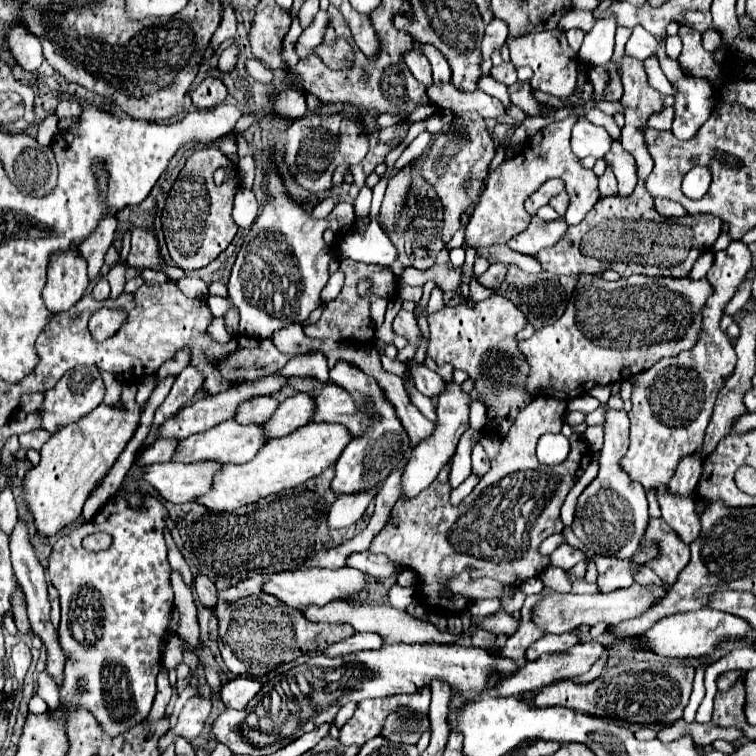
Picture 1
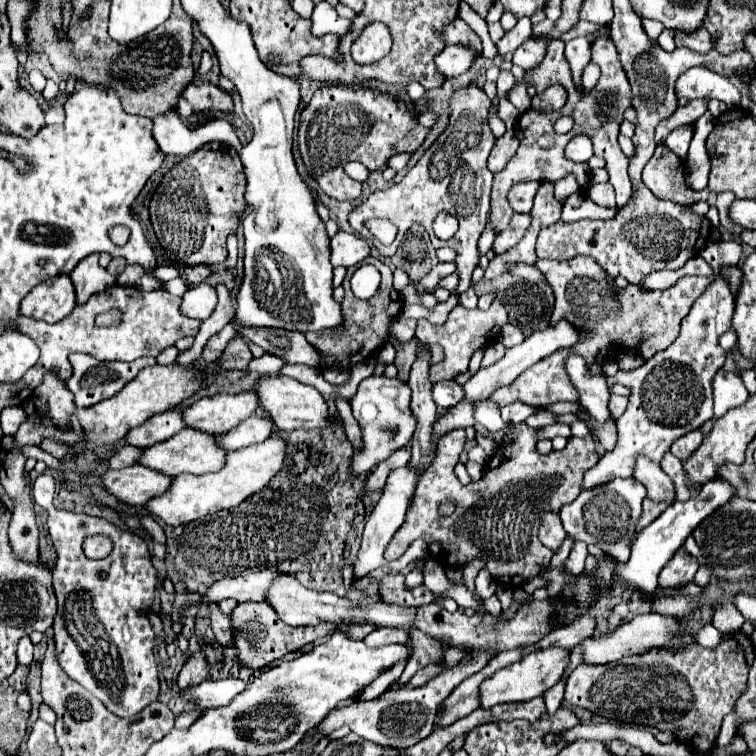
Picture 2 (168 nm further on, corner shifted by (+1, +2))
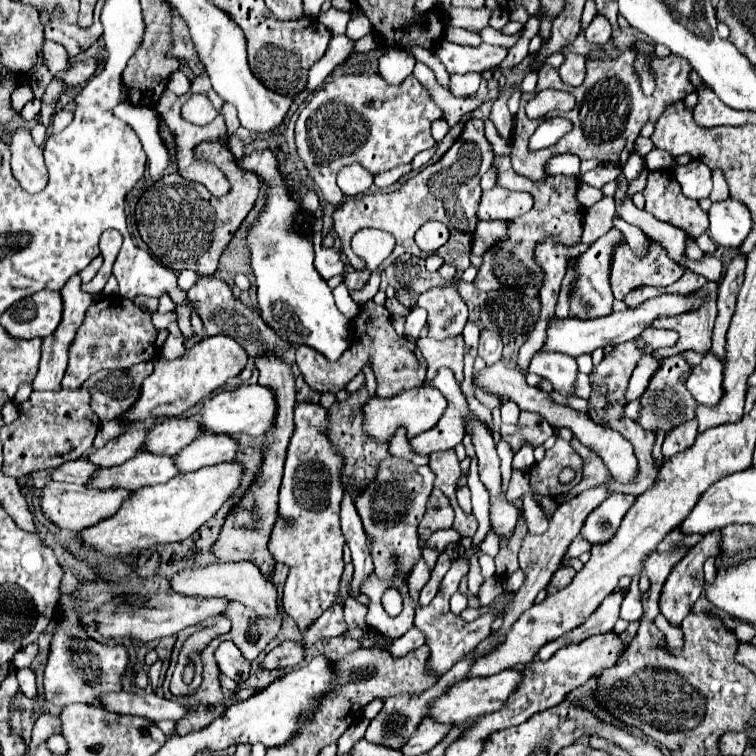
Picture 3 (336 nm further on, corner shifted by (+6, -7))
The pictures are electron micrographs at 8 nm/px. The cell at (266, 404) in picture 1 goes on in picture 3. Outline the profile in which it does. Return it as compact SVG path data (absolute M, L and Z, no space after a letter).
M168 418L156 422L148 432L148 450L156 454L178 454L202 434L194 418Z

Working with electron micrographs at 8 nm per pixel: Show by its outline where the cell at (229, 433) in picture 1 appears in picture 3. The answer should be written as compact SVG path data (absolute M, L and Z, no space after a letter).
M140 452L140 456L136 456L132 460L126 460L120 466L102 468L94 476L92 486L136 490L136 488L144 488L144 486L164 484L178 474L180 474L180 468L176 466L174 456Z

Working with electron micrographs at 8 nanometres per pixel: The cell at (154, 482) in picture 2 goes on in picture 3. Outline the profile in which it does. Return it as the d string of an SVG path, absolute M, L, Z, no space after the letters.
M50 482L42 488L42 510L44 514L58 526L66 530L86 530L100 520L106 520L108 516L116 514L118 508L132 496L130 490L124 488L108 488L98 490L90 486L80 484L68 484L68 482Z

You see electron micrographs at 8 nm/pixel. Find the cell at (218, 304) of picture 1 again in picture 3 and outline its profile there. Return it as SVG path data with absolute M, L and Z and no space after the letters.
M154 312L154 314L152 314L152 320L154 320L154 324L156 324L158 328L166 330L172 322L176 322L176 320L178 320L178 314L176 314L176 312L166 312L166 314Z

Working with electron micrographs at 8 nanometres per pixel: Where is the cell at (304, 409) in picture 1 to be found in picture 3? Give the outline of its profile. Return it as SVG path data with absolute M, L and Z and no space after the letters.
M202 434L184 452L176 454L180 472L194 472L204 466L214 466L220 462L234 460L240 452L238 440L228 434Z

